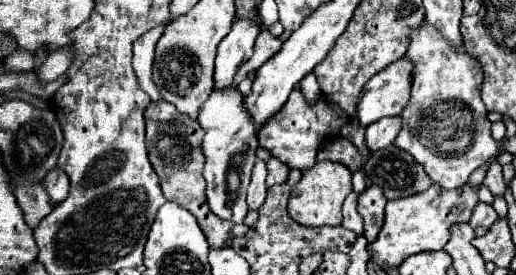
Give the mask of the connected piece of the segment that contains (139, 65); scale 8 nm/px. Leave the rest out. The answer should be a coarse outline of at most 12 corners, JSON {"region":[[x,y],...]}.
{"region":[[164,25],[134,43],[134,71],[152,101],[160,99],[152,83],[154,49]]}

